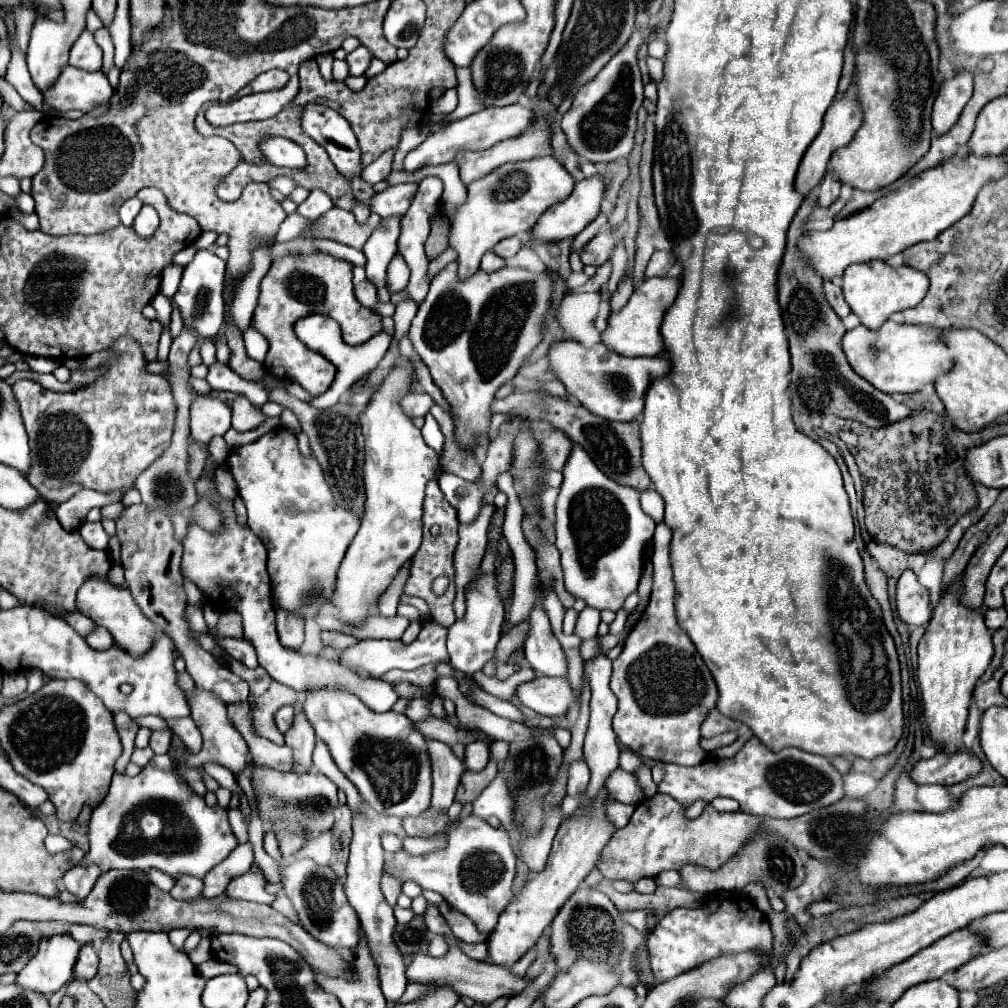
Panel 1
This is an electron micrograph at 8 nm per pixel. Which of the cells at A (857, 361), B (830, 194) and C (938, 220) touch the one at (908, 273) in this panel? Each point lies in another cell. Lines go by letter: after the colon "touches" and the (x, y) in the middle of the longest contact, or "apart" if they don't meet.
A: touches (874, 329)
B: apart
C: touches (863, 262)

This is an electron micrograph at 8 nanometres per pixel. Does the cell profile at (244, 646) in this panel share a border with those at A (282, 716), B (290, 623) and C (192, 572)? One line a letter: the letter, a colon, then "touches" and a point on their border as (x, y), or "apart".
A: apart
B: apart
C: touches (254, 648)

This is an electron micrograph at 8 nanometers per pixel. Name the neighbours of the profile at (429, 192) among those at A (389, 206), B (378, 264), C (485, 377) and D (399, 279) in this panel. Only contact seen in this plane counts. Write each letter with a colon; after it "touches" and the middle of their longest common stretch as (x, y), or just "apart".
A: touches (412, 200)
B: touches (399, 234)
C: touches (427, 292)
D: touches (408, 268)

